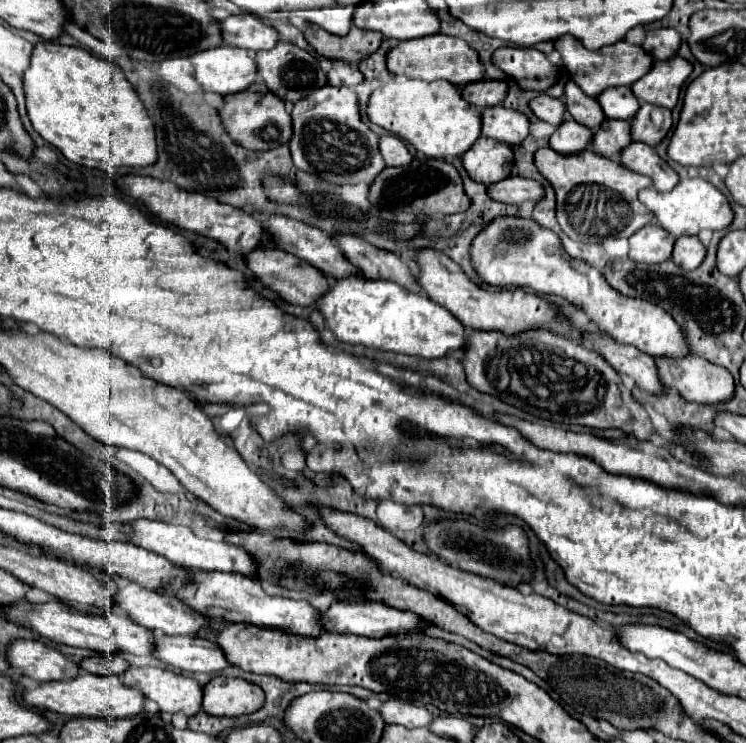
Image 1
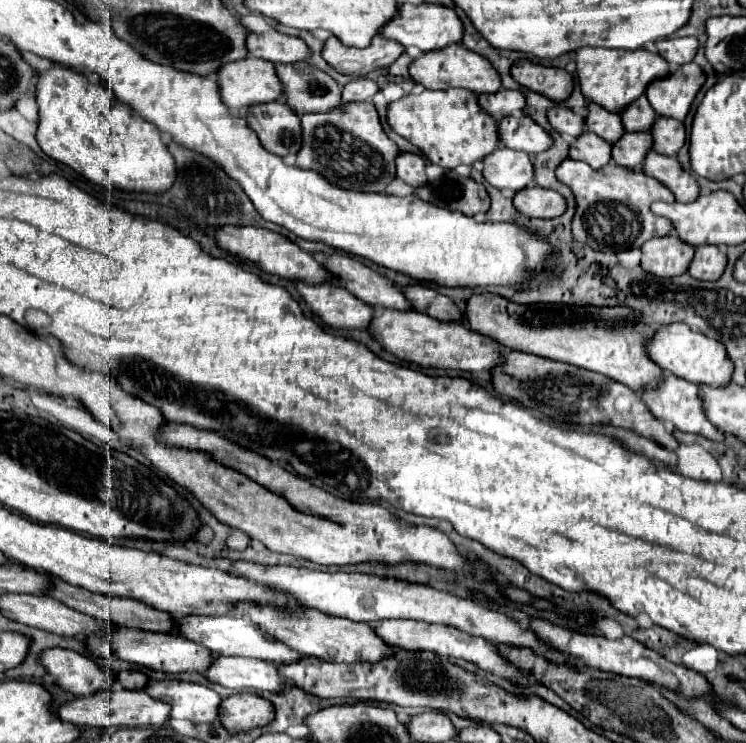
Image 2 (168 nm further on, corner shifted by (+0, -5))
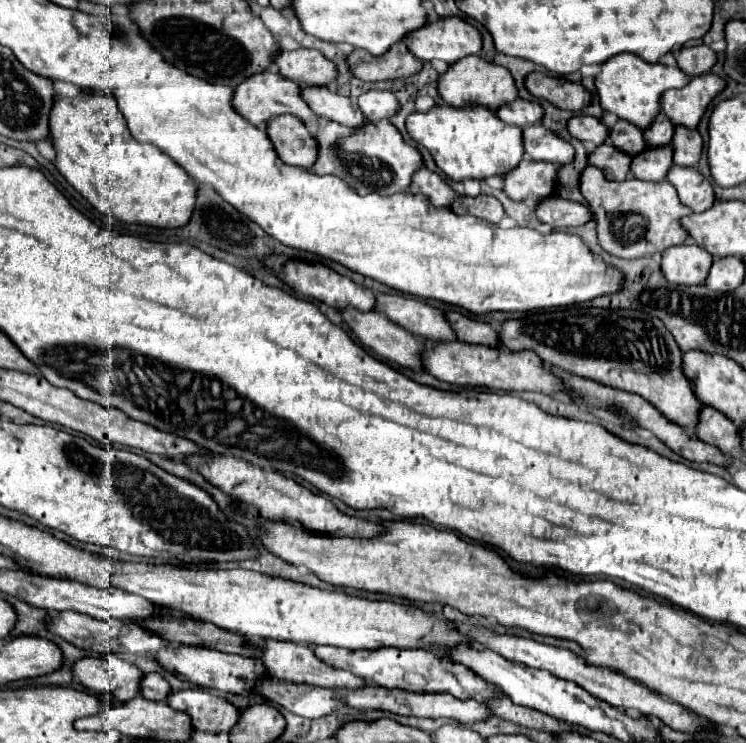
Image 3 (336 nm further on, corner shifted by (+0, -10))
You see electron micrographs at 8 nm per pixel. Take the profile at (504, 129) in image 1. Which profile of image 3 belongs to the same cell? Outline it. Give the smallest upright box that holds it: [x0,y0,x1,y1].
[523,124,575,164]

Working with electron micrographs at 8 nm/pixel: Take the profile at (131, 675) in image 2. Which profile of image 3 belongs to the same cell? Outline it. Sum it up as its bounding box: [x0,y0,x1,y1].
[139,674,169,700]

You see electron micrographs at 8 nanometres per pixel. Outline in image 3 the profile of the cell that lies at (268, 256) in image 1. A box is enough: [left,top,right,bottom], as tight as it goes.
[341,308,421,370]

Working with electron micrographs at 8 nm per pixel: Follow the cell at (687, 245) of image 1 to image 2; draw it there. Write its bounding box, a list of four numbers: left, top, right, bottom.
[689,245,727,281]

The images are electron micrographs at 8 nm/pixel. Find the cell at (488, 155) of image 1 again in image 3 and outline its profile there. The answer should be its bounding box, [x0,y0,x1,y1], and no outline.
[503,158,557,202]

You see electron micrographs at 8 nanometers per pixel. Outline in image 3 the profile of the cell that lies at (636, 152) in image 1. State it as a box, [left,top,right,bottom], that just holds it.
[667,166,715,212]

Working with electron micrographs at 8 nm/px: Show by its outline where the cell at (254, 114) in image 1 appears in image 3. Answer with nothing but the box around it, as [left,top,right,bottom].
[265,114,317,168]

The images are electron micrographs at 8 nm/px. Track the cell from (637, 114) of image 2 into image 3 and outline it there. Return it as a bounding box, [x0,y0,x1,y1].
[643,114,673,146]

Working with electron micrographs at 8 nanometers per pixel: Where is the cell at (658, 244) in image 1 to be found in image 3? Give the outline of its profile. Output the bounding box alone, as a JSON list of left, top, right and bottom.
[661,242,713,284]

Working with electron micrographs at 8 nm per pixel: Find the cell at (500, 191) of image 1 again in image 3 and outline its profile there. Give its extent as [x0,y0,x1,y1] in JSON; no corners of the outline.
[535,196,591,228]

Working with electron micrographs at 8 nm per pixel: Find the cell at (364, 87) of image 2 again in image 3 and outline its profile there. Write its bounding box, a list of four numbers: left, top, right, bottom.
[357,90,399,122]

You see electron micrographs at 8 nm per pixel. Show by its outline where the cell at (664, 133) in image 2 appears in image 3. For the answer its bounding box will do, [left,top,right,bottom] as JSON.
[671,126,703,166]

